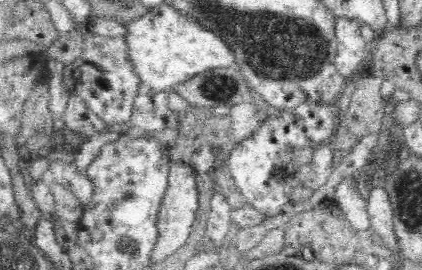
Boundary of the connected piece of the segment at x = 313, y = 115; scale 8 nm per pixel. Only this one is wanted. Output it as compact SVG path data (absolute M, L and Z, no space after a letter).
M307 106L295 108L285 114L285 120L275 120L275 118L271 120L268 116L263 121L263 130L259 134L255 132L253 140L245 140L232 150L222 174L223 181L237 187L243 203L247 203L251 209L257 211L263 217L263 223L273 220L283 212L294 188L300 184L298 180L295 182L295 178L300 178L297 162L291 158L292 154L287 152L285 144L313 146L325 138L330 140L334 135L331 134L331 128L335 128L331 112L336 112L337 109L334 106L327 108L307 108Z

